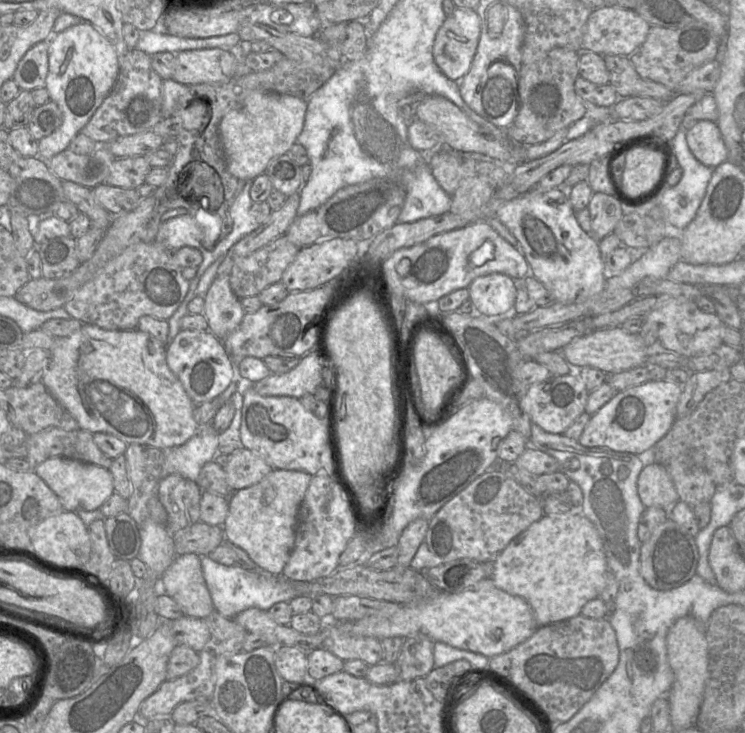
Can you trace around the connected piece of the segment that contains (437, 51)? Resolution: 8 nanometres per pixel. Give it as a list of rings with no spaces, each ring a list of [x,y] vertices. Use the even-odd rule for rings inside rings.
[[[457,8],[447,16],[433,44],[433,58],[449,79],[460,82],[468,73],[481,34],[481,21],[475,10]]]

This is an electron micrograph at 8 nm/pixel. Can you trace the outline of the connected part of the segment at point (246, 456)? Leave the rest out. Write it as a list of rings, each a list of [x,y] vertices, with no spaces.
[[[245,447],[230,454],[228,464],[222,468],[233,491],[257,484],[273,470],[260,455]]]

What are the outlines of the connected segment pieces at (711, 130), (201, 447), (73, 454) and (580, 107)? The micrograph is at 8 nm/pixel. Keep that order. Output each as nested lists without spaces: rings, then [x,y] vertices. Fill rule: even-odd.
[[[700,120],[686,132],[689,149],[703,165],[715,169],[728,160],[728,151],[717,123]]]
[[[226,388],[217,398],[220,399],[221,406],[227,401],[230,401],[235,406],[235,414],[230,426],[225,431],[218,433],[211,424],[206,424],[184,444],[166,450],[160,480],[170,474],[178,474],[185,479],[196,481],[204,464],[213,460],[220,446],[240,443],[240,426],[243,407],[242,389],[238,389],[233,393],[233,391],[229,391],[228,388]]]
[[[48,427],[27,436],[26,459],[32,470],[51,457],[64,457],[92,463],[106,469],[113,459],[106,456],[93,440],[93,434],[81,430],[66,431],[57,427]]]
[[[556,47],[542,60],[522,65],[518,84],[519,110],[513,123],[504,129],[513,142],[521,146],[545,142],[559,130],[569,128],[584,117],[588,105],[575,92],[575,81],[579,77],[580,53]]]

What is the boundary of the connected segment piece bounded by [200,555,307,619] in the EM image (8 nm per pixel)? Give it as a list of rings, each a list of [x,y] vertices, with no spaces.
[[[208,555],[200,556],[201,567],[203,576],[210,592],[212,602],[216,611],[222,616],[233,619],[240,612],[248,608],[259,608],[268,611],[274,604],[278,602],[289,602],[293,598],[304,595],[304,592],[300,591],[300,584],[307,582],[294,582],[284,578],[282,575],[272,575],[267,571],[249,571],[239,565],[225,566],[212,560]]]

